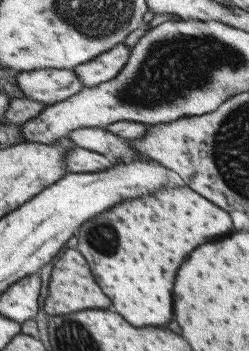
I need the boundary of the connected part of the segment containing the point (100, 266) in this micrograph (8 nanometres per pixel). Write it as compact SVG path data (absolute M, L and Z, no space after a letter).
M164 187L152 195L126 199L80 227L78 249L92 263L104 295L132 327L160 325L172 317L172 279L192 247L232 231L226 211L188 187Z

